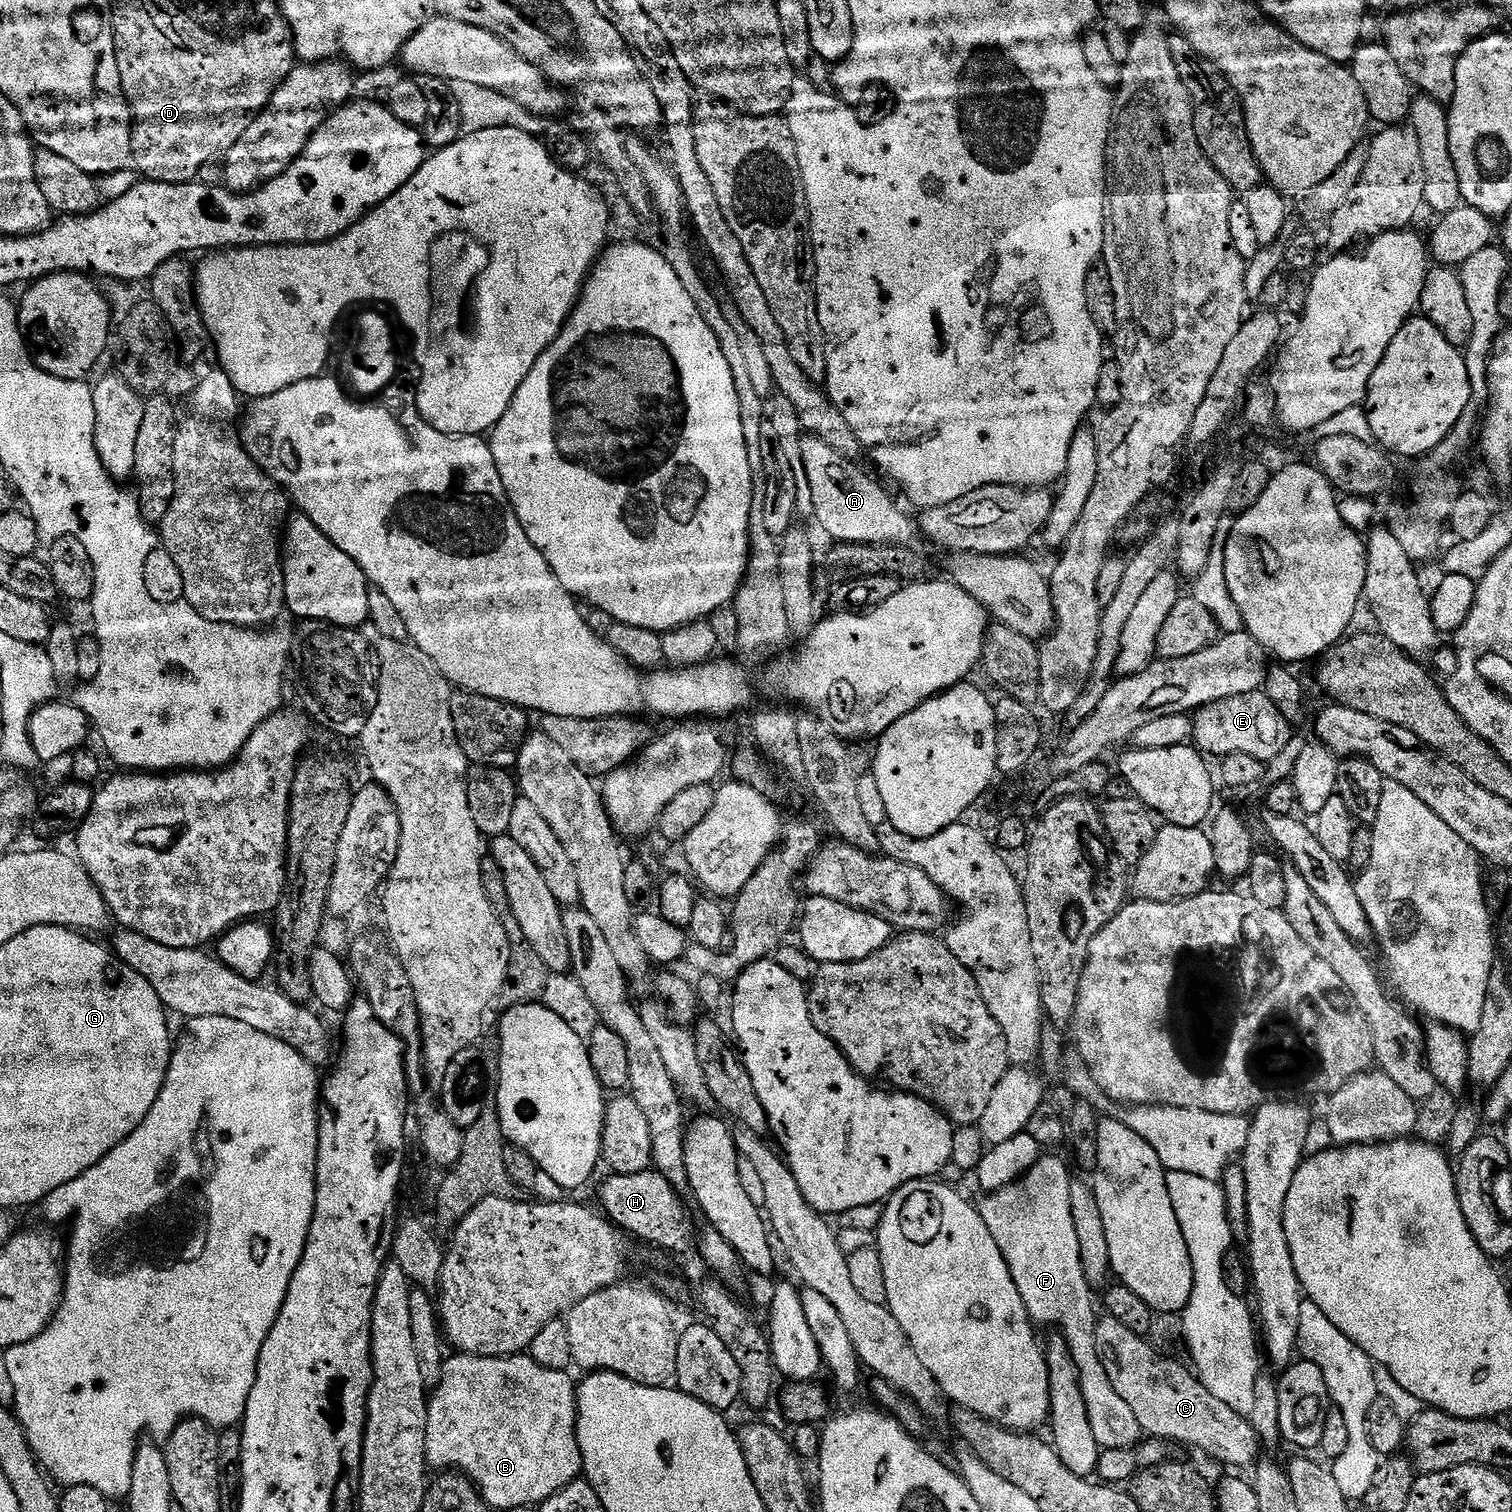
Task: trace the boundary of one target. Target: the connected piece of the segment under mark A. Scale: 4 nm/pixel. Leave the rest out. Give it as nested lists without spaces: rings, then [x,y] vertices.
[[[805,435],[802,439],[802,460],[803,465],[806,466],[806,476],[810,482],[810,494],[814,494],[814,520],[815,523],[820,523],[820,528],[828,536],[833,536],[831,539],[836,542],[843,542],[845,544],[903,544],[905,546],[911,545],[912,539],[917,539],[918,536],[918,524],[915,519],[912,520],[895,504],[894,501],[888,497],[888,492],[879,484],[876,480],[871,480],[862,469],[856,465],[855,459],[838,454],[838,450],[834,450],[834,446],[828,446],[826,442],[822,442],[816,436]]]

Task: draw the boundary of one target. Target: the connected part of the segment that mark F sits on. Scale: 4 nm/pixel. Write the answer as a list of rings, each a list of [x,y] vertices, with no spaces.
[[[1041,1155],[1040,1161],[1022,1180],[1015,1180],[997,1192],[987,1193],[983,1197],[984,1201],[979,1201],[978,1211],[982,1222],[986,1222],[986,1230],[990,1230],[994,1242],[998,1242],[1002,1258],[1006,1258],[1010,1278],[1014,1278],[1014,1286],[1018,1286],[1018,1294],[1022,1294],[1022,1302],[1033,1325],[1049,1324],[1049,1329],[1059,1330],[1066,1338],[1070,1354],[1078,1366],[1082,1394],[1086,1398],[1086,1411],[1090,1414],[1090,1430],[1094,1430],[1094,1438],[1101,1449],[1135,1449],[1141,1443],[1142,1431],[1125,1399],[1110,1384],[1095,1342],[1098,1313],[1092,1305],[1094,1288],[1086,1282],[1086,1274],[1082,1274],[1078,1234],[1074,1230],[1074,1218],[1070,1215],[1070,1186],[1073,1179],[1073,1173],[1068,1173],[1067,1166],[1058,1157]]]

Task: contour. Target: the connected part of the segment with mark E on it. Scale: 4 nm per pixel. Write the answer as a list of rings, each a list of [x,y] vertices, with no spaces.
[[[1259,691],[1238,694],[1238,698],[1226,698],[1222,702],[1214,702],[1199,709],[1192,722],[1192,740],[1195,747],[1209,757],[1225,758],[1230,755],[1249,755],[1251,758],[1267,762],[1273,760],[1278,754],[1282,754],[1284,747],[1294,739],[1292,728],[1293,725],[1286,718],[1282,718],[1278,706],[1274,706],[1274,702],[1270,702],[1270,698],[1264,695],[1263,691]]]

